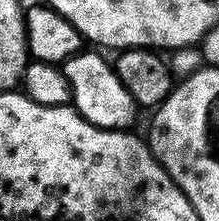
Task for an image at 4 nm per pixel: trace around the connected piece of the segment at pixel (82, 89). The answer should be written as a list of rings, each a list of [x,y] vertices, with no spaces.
[[[82,49],[63,64],[73,110],[78,111],[91,125],[106,127],[109,131],[132,128],[131,125],[139,114],[136,101],[131,97],[131,93],[127,93],[123,81],[119,81],[114,64],[110,60],[108,63],[103,56],[96,55],[101,53],[93,51]]]

